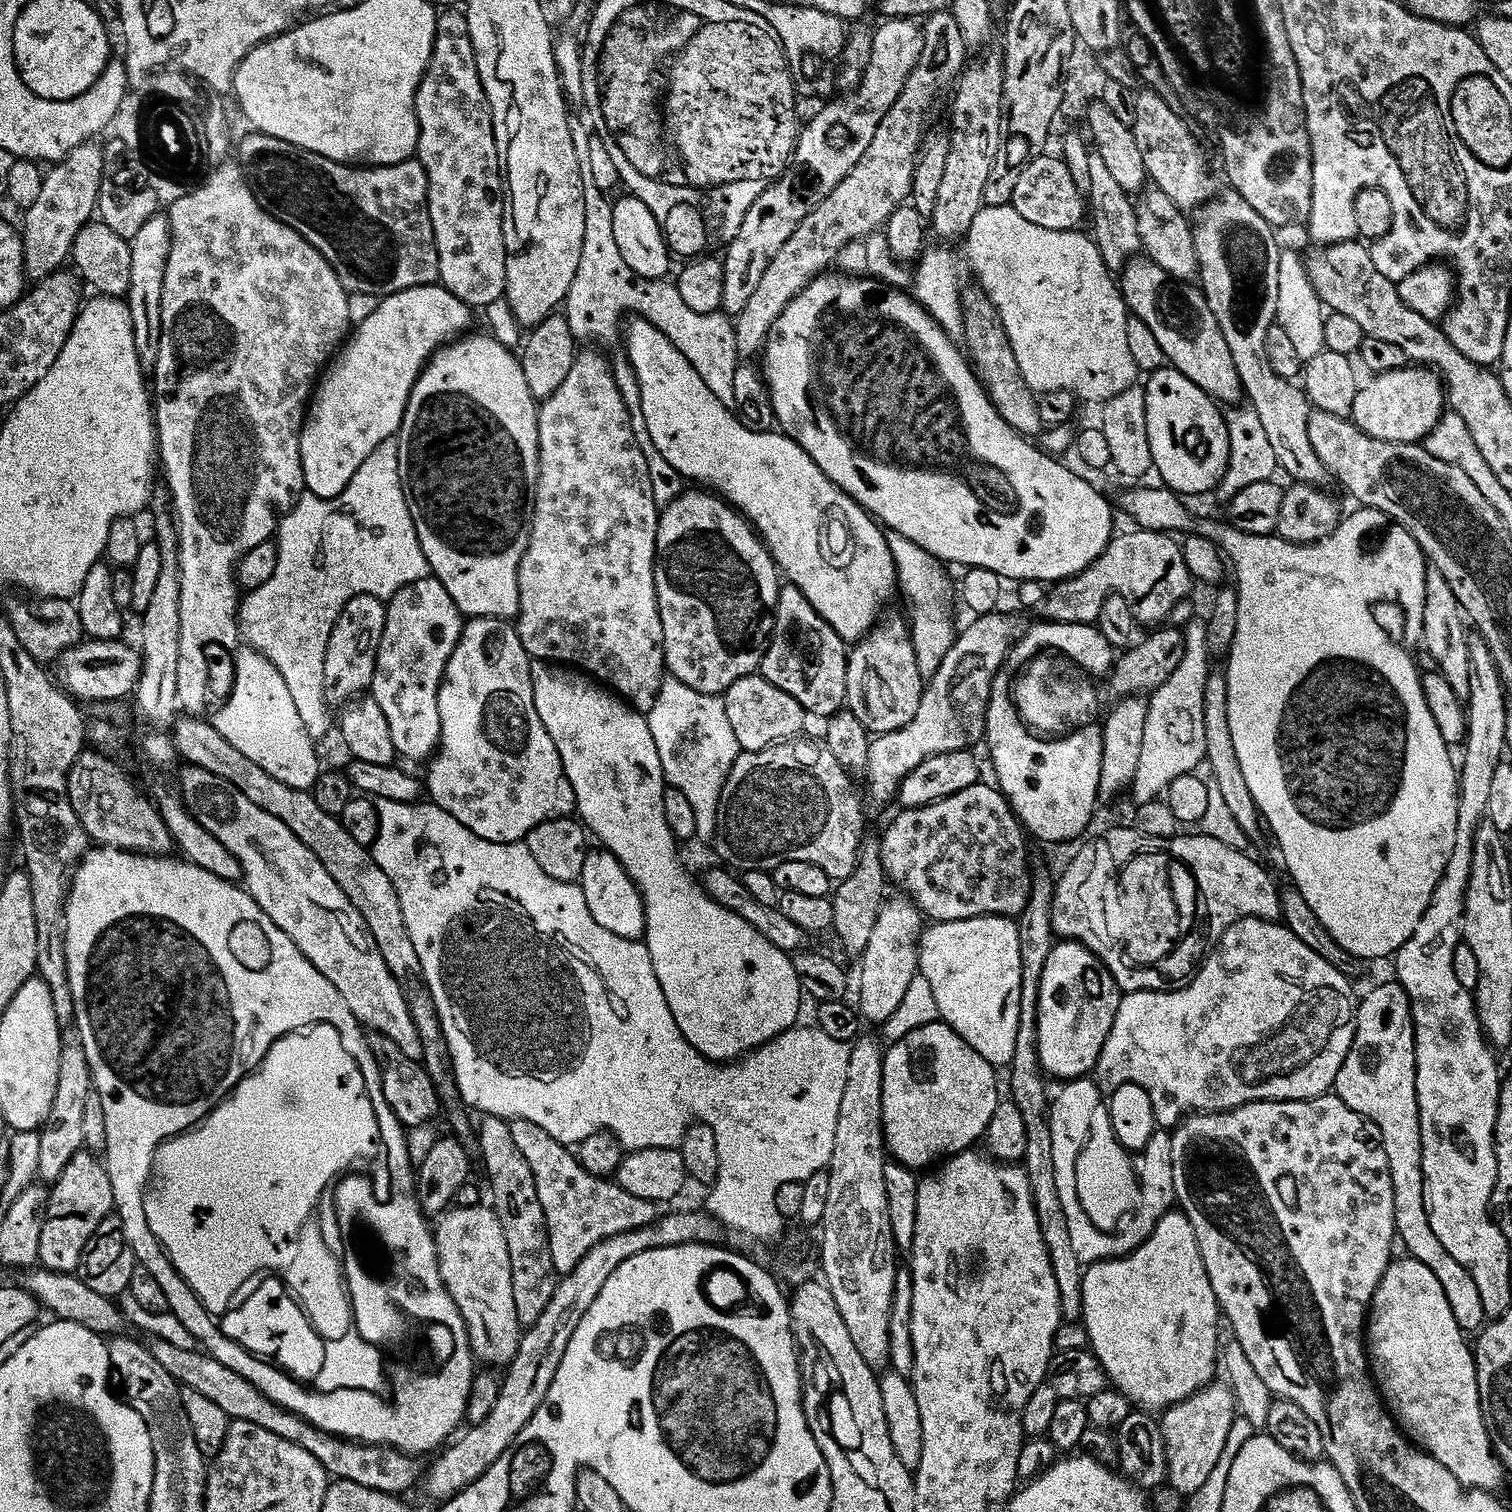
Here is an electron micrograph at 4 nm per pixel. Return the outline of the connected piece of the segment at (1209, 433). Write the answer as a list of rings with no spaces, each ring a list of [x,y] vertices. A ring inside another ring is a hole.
[[[1163,366],[1155,371],[1149,371],[1146,378],[1148,381],[1143,381],[1142,387],[1145,396],[1145,418],[1146,418],[1146,435],[1149,438],[1150,454],[1152,455],[1152,468],[1154,472],[1161,476],[1163,483],[1171,488],[1177,494],[1183,494],[1185,497],[1196,496],[1199,492],[1208,492],[1212,487],[1219,485],[1224,476],[1225,470],[1229,467],[1228,456],[1234,451],[1232,440],[1228,437],[1228,424],[1224,421],[1224,416],[1219,412],[1217,401],[1208,396],[1194,382],[1190,382],[1190,378],[1186,378],[1186,374],[1182,374],[1176,368],[1171,366]]]

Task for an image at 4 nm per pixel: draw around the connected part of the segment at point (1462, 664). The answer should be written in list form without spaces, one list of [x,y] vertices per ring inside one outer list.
[[[1428,574],[1425,578],[1426,594],[1422,606],[1422,622],[1418,632],[1424,639],[1424,648],[1433,660],[1435,671],[1440,672],[1450,682],[1454,694],[1467,701],[1470,694],[1470,650],[1468,649],[1469,629],[1459,602],[1454,598],[1454,590],[1450,590],[1450,582],[1438,574]]]

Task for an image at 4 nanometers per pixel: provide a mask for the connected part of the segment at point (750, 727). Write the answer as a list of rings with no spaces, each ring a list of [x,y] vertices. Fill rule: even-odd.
[[[762,675],[738,678],[738,682],[723,692],[722,699],[726,719],[730,721],[730,730],[734,730],[737,744],[745,752],[757,752],[772,744],[779,744],[781,740],[793,739],[805,731],[806,713],[803,706],[794,702],[786,690],[778,690],[774,682]]]

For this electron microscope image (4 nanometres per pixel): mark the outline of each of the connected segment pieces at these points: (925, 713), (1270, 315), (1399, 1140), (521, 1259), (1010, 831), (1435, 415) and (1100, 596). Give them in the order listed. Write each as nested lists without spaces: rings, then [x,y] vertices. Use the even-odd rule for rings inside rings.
[[[997,610],[994,612],[985,612],[972,618],[972,621],[965,626],[964,629],[959,629],[958,635],[947,645],[948,648],[944,652],[944,657],[940,660],[940,665],[936,668],[936,673],[924,685],[924,693],[922,694],[922,702],[918,702],[918,710],[914,713],[914,718],[910,718],[910,722],[906,722],[906,726],[902,726],[902,730],[890,730],[889,732],[881,732],[873,735],[868,742],[868,766],[866,769],[866,777],[868,776],[868,792],[876,800],[888,800],[897,795],[900,790],[900,783],[902,778],[906,778],[906,774],[910,774],[910,770],[914,770],[914,766],[918,766],[918,762],[926,762],[926,758],[930,758],[934,754],[946,754],[954,750],[962,750],[963,748],[971,749],[972,744],[980,744],[984,738],[984,723],[986,722],[986,706],[990,698],[990,686],[994,674],[1004,664],[1004,659],[1008,656],[1008,649],[1014,643],[1014,635],[1012,636],[1012,620],[1008,616],[1003,616],[1003,611]]]
[[[1229,188],[1223,191],[1221,195],[1213,195],[1211,200],[1201,205],[1196,214],[1198,222],[1195,221],[1193,231],[1200,289],[1218,321],[1222,336],[1226,339],[1231,357],[1234,358],[1235,369],[1238,370],[1241,389],[1245,397],[1248,396],[1252,402],[1254,412],[1258,416],[1258,424],[1267,442],[1265,445],[1272,454],[1275,465],[1280,470],[1282,468],[1295,483],[1327,485],[1330,480],[1328,471],[1326,466],[1322,466],[1322,462],[1318,461],[1306,431],[1312,405],[1303,387],[1291,379],[1279,376],[1266,355],[1266,334],[1268,328],[1275,323],[1278,306],[1278,258],[1282,251],[1276,240],[1275,227],[1264,220],[1240,193]]]
[[[1391,983],[1370,989],[1359,1001],[1354,1042],[1346,1054],[1346,1062],[1342,1062],[1342,1070],[1338,1070],[1336,1075],[1334,1094],[1342,1098],[1350,1110],[1378,1126],[1392,1175],[1396,1207],[1394,1218],[1399,1243],[1408,1247],[1405,1249],[1415,1260],[1434,1270],[1434,1278],[1442,1282],[1446,1302],[1450,1302],[1450,1310],[1454,1310],[1454,1322],[1458,1322],[1465,1333],[1472,1334],[1486,1320],[1482,1298],[1478,1298],[1478,1286],[1474,1286],[1474,1278],[1470,1278],[1467,1270],[1458,1266],[1450,1254],[1446,1254],[1442,1242],[1434,1238],[1434,1230],[1430,1230],[1422,1202],[1422,1150],[1416,1101],[1416,1047],[1412,1012],[1408,1009],[1408,996],[1402,985]]]
[[[481,1115],[479,1119],[480,1160],[484,1163],[488,1188],[492,1191],[490,1207],[506,1237],[506,1254],[510,1254],[510,1286],[514,1286],[514,1306],[521,1314],[535,1314],[546,1310],[546,1302],[554,1298],[558,1279],[554,1270],[554,1258],[550,1258],[546,1214],[542,1210],[542,1202],[538,1202],[534,1174],[530,1174],[530,1165],[526,1158],[522,1158],[522,1153],[514,1143],[508,1120],[502,1116],[485,1115]]]
[[[977,782],[926,806],[899,809],[900,813],[878,836],[882,870],[897,884],[929,921],[961,920],[975,916],[1019,917],[1032,889],[1030,848],[1024,845],[1026,833],[999,788]]]
[[[1405,366],[1375,373],[1356,389],[1350,417],[1366,434],[1379,440],[1414,444],[1423,441],[1446,411],[1446,389],[1441,377],[1427,366]]]
[[[1136,528],[1132,532],[1117,531],[1108,544],[1093,561],[1090,561],[1078,574],[1057,580],[1044,593],[1044,600],[1039,604],[1038,612],[1045,621],[1054,624],[1090,624],[1095,625],[1098,610],[1102,610],[1102,602],[1107,596],[1118,595],[1130,606],[1130,614],[1134,614],[1137,625],[1156,626],[1166,618],[1177,603],[1187,599],[1188,567],[1182,554],[1180,544],[1172,541],[1173,537],[1166,532],[1152,532],[1149,528]]]

